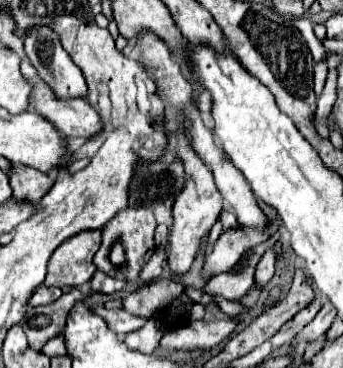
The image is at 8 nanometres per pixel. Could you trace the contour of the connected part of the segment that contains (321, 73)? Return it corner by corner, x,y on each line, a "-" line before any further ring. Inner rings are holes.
323,60
315,62
315,76
313,76
313,80
315,80
315,94
317,96
321,94
323,86
325,86
325,78
327,78
327,64

